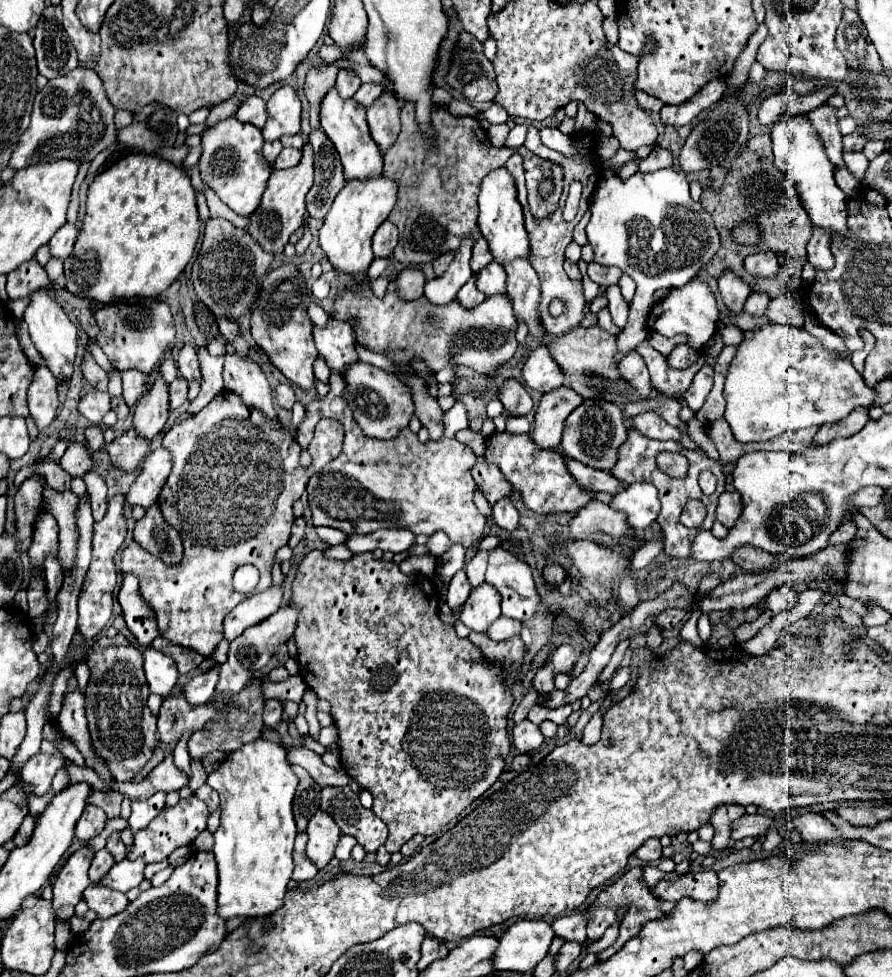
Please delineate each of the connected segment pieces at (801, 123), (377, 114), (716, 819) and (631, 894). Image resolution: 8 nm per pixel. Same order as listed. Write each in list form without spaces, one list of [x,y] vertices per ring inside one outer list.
[[[787,111],[779,117],[779,121],[773,123],[771,127],[771,143],[773,143],[773,155],[775,155],[775,165],[789,175],[791,183],[797,187],[801,205],[809,213],[813,225],[827,229],[833,233],[843,233],[845,235],[845,193],[837,187],[833,179],[835,165],[829,161],[825,147],[821,139],[817,137],[817,131],[811,123],[811,119],[805,113],[797,111]]]
[[[383,93],[373,101],[373,107],[367,109],[367,121],[373,139],[385,153],[399,135],[399,99],[393,93]]]
[[[719,805],[713,809],[711,813],[711,825],[715,829],[715,837],[713,837],[713,849],[715,851],[723,851],[729,845],[729,831],[731,831],[731,821],[741,817],[745,813],[743,805]]]
[[[641,867],[629,869],[629,871],[623,873],[613,885],[609,885],[605,891],[601,891],[601,893],[597,895],[597,899],[595,899],[595,903],[589,907],[589,915],[591,915],[589,925],[587,925],[587,937],[589,937],[589,939],[599,939],[599,937],[603,935],[603,931],[605,931],[611,923],[617,921],[617,909],[619,909],[621,905],[627,905],[627,907],[629,907],[627,913],[625,913],[625,917],[621,919],[621,931],[619,931],[617,941],[615,941],[609,949],[605,949],[603,953],[599,953],[599,961],[611,957],[617,949],[621,949],[621,945],[623,945],[627,939],[631,939],[633,935],[639,933],[639,929],[643,927],[643,923],[647,923],[649,919],[661,919],[661,917],[665,917],[665,913],[659,909],[659,899],[655,899],[655,897],[649,893],[649,887],[641,881],[641,873],[643,873]]]

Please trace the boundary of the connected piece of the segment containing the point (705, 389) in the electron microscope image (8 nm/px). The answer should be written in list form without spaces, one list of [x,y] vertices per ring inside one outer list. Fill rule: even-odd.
[[[703,367],[703,369],[693,377],[693,383],[691,383],[689,391],[685,391],[685,395],[683,395],[685,403],[689,405],[689,409],[691,409],[693,413],[697,413],[697,411],[703,407],[705,397],[709,395],[711,387],[713,387],[713,367]]]

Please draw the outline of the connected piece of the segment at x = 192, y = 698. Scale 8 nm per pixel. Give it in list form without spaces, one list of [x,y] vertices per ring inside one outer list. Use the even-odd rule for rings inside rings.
[[[215,665],[213,669],[201,673],[201,675],[195,675],[185,687],[183,687],[183,695],[187,699],[187,703],[191,707],[197,707],[197,705],[203,705],[211,699],[213,691],[215,691],[215,685],[217,685],[217,675],[219,675],[219,665]]]

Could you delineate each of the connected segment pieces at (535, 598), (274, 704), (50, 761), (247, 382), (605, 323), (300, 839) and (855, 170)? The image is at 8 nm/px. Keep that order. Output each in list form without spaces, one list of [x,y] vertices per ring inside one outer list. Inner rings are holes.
[[[491,549],[487,563],[485,581],[501,593],[503,615],[517,621],[527,621],[535,615],[541,599],[535,589],[531,567],[505,549]]]
[[[267,699],[263,705],[263,723],[267,727],[275,727],[281,721],[281,713],[283,713],[283,705],[277,699]]]
[[[37,753],[33,759],[29,759],[23,767],[23,781],[29,783],[35,791],[35,795],[45,795],[51,787],[51,781],[57,773],[57,769],[65,763],[65,757],[61,753]]]
[[[227,353],[223,379],[225,379],[225,389],[241,395],[245,405],[261,409],[271,419],[277,417],[273,409],[273,401],[271,401],[271,387],[267,383],[265,373],[261,371],[257,363],[243,359],[239,355]]]
[[[603,309],[603,311],[597,315],[597,321],[599,321],[599,325],[601,325],[605,331],[609,331],[611,335],[617,335],[617,333],[619,333],[619,329],[613,325],[611,315],[609,315],[609,311],[607,311],[607,309]]]
[[[299,833],[295,837],[295,849],[293,849],[293,861],[295,861],[295,869],[291,875],[293,881],[309,881],[317,875],[317,867],[305,855],[305,843],[307,843],[307,833]]]
[[[843,153],[843,161],[857,179],[863,179],[865,169],[869,167],[869,159],[863,153]]]

